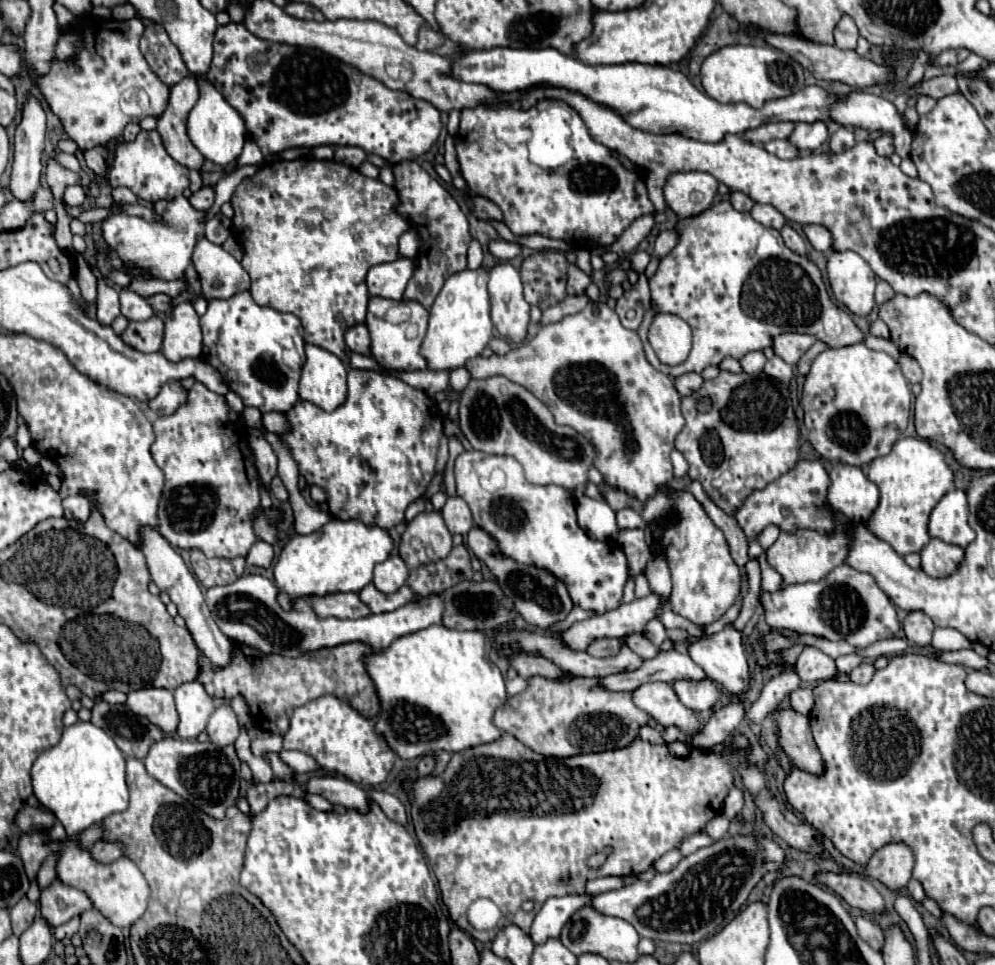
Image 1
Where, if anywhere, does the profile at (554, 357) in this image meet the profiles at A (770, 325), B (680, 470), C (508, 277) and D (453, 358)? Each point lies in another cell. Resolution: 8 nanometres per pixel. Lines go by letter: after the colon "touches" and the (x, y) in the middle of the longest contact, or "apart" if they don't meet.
A: touches (648, 360)
B: touches (671, 463)
C: touches (520, 343)
D: touches (471, 359)

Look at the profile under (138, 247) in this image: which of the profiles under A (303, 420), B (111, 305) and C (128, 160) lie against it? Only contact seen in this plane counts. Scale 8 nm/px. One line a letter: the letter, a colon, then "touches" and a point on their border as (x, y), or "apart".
A: apart
B: apart
C: touches (174, 197)

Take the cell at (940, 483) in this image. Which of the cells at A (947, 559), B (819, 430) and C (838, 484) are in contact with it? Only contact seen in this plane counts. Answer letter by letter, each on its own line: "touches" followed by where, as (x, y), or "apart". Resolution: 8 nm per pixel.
A: touches (924, 545)
B: touches (885, 454)
C: touches (878, 492)

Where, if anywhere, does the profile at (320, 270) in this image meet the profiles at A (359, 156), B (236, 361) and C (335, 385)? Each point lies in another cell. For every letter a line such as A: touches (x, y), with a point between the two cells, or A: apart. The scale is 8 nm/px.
A: touches (346, 163)
B: touches (280, 312)
C: touches (328, 352)

